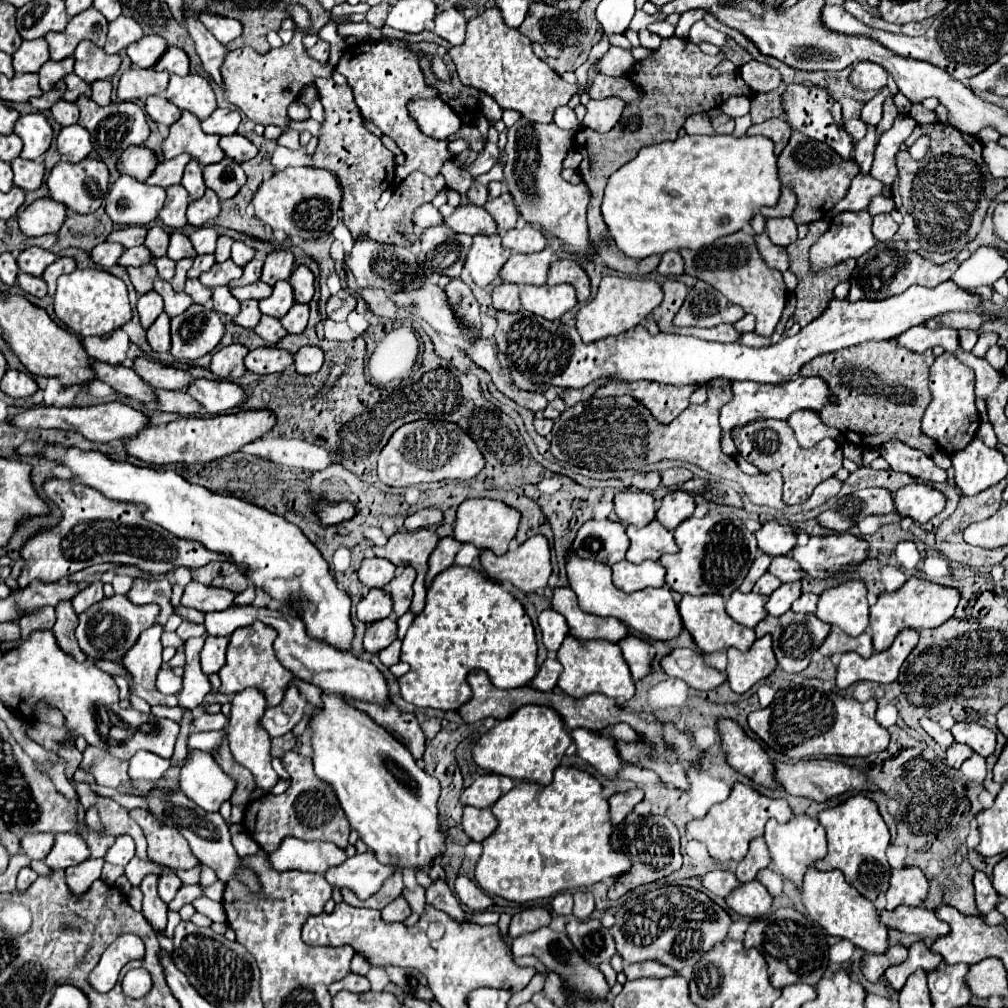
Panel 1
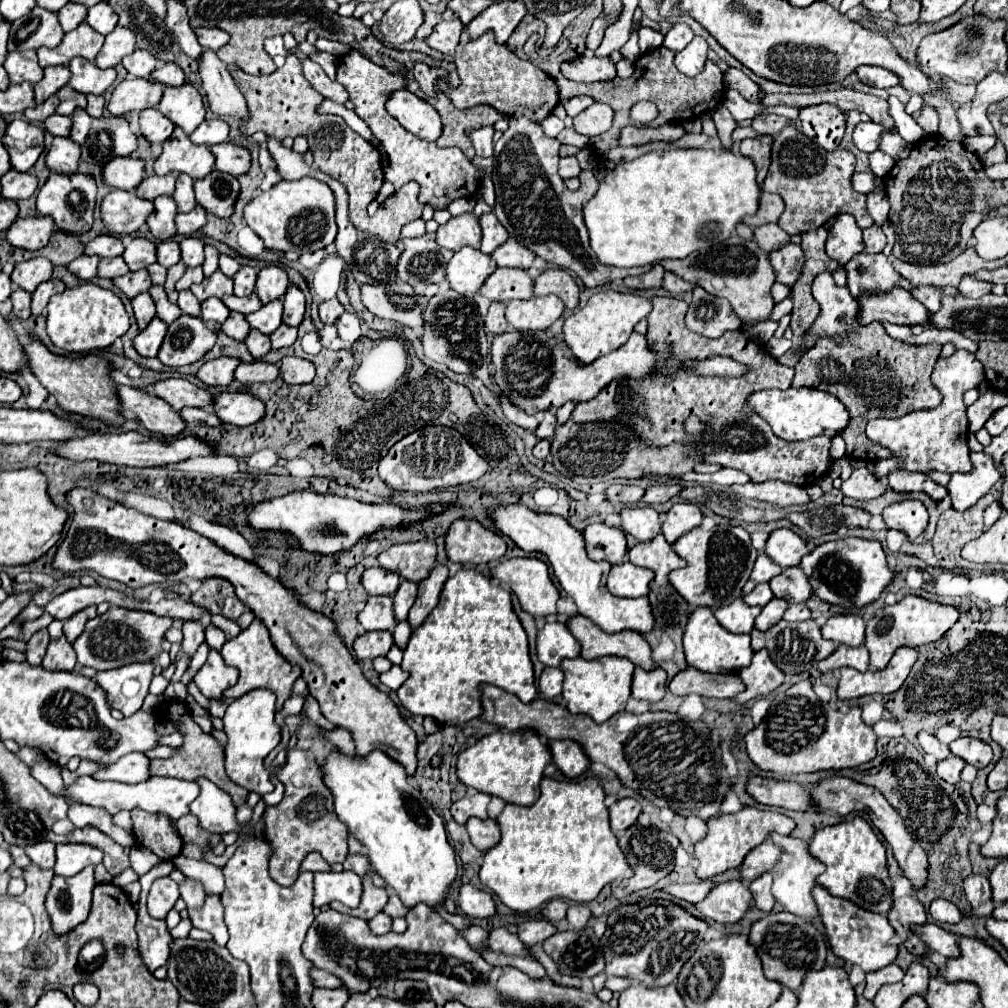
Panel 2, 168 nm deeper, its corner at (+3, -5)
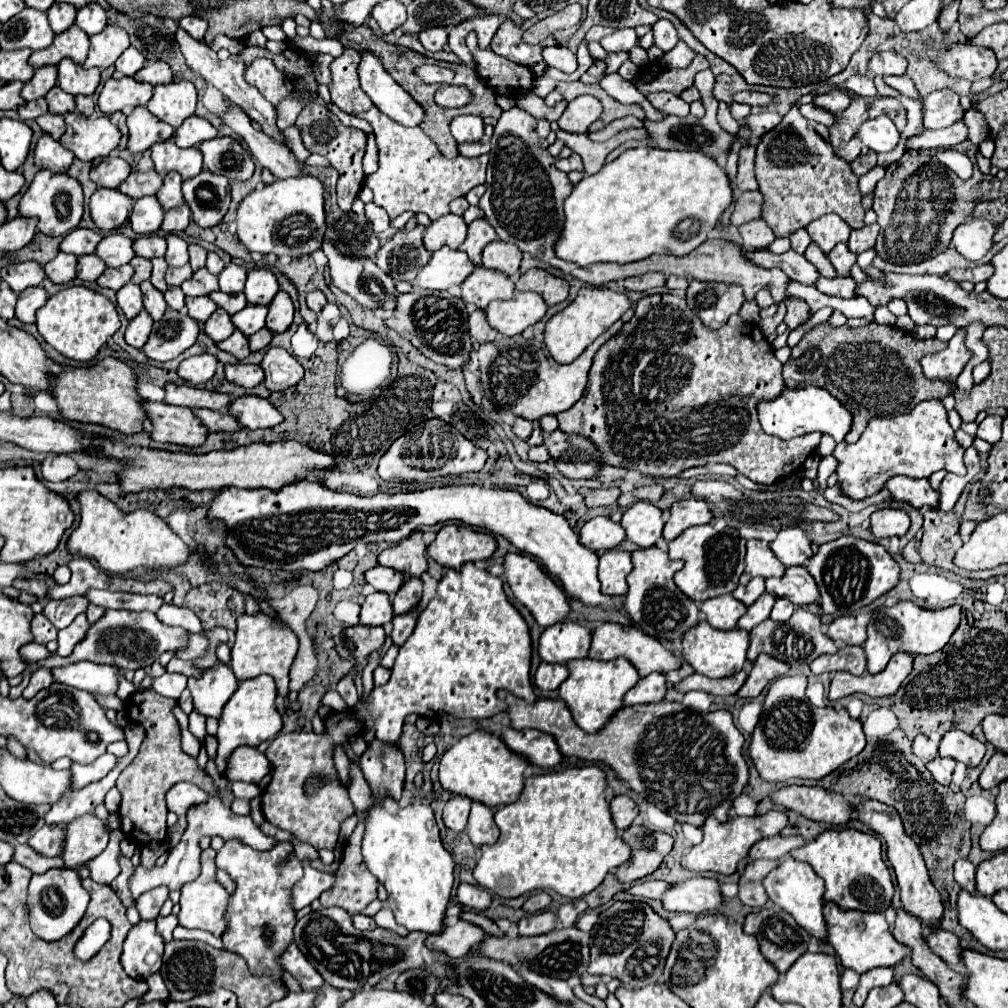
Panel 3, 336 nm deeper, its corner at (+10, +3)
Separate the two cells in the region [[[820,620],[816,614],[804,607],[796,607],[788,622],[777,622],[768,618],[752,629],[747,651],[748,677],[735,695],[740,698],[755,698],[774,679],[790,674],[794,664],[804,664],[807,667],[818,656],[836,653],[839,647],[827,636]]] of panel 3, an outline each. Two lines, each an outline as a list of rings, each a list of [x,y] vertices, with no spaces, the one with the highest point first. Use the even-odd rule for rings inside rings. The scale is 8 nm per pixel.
[[[796,607],[788,622],[777,622],[770,618],[764,620],[749,633],[747,661],[751,662],[761,653],[765,653],[791,667],[794,667],[794,664],[804,664],[804,667],[807,667],[818,656],[836,653],[839,647],[827,636],[820,620],[816,614],[812,614],[804,607]]]
[[[761,653],[756,659],[748,662],[748,669],[748,677],[746,677],[742,688],[739,688],[735,694],[737,697],[755,698],[761,694],[767,684],[791,672],[789,664],[781,662],[765,653]]]

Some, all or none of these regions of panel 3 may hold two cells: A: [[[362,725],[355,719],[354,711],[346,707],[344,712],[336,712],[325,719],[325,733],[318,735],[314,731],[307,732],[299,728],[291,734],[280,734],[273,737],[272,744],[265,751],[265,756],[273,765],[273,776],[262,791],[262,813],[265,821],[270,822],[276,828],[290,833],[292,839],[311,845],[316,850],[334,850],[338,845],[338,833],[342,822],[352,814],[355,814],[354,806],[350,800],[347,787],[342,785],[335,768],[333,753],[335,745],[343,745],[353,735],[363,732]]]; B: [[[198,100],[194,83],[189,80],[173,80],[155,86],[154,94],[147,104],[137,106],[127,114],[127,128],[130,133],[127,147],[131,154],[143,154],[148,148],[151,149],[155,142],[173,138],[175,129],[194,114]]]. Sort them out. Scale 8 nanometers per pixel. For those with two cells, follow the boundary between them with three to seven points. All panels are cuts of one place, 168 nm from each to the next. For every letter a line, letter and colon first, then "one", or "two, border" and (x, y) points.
A: one
B: two, border (145, 105), (158, 118), (174, 129)

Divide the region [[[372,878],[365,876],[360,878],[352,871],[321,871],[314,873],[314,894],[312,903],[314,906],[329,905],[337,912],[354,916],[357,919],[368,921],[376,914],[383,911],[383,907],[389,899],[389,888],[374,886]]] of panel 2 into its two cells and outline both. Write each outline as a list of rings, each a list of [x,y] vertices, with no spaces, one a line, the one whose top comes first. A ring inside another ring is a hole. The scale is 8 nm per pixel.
[[[321,871],[314,873],[314,894],[312,903],[314,906],[324,906],[333,901],[342,902],[348,908],[357,908],[361,901],[362,879],[352,871]]]
[[[368,876],[362,878],[362,895],[357,908],[348,908],[345,904],[338,901],[329,903],[329,908],[333,908],[333,910],[342,914],[354,916],[363,921],[373,919],[376,914],[383,911],[383,907],[387,904],[389,888],[378,888],[378,886],[374,886],[371,879]]]

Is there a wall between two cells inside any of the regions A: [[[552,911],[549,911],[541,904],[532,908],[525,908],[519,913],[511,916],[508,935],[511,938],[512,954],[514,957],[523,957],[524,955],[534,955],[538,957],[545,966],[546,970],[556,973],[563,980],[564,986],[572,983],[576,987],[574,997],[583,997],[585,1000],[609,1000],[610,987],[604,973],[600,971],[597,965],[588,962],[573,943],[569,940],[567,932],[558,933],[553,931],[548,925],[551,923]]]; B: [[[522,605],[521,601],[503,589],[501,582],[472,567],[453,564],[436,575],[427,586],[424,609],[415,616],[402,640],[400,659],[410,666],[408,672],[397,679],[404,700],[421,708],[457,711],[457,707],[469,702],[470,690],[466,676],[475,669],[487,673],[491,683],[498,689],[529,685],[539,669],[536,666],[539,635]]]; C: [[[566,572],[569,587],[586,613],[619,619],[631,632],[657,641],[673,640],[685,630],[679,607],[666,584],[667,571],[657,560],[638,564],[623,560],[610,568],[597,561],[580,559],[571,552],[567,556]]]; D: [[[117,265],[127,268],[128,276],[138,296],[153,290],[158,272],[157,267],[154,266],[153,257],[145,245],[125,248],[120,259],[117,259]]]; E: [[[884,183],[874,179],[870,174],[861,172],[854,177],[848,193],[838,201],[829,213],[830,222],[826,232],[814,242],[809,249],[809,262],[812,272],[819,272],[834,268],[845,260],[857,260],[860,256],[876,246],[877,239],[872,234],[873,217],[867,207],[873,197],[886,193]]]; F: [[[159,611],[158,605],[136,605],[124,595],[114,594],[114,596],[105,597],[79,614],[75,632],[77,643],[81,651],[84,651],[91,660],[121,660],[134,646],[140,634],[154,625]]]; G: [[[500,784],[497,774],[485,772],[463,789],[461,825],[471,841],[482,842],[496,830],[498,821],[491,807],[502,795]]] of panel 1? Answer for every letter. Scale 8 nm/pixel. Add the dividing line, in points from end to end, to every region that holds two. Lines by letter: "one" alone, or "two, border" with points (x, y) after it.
A: two, border (547, 926), (540, 926), (533, 931), (519, 934), (511, 939)
B: one
C: two, border (611, 568), (613, 583), (625, 592), (634, 592), (646, 586), (666, 586)
D: two, border (153, 262), (140, 265), (127, 268)
E: two, border (866, 209), (841, 211), (830, 217)
F: one
G: two, border (463, 806), (477, 807), (490, 808)

